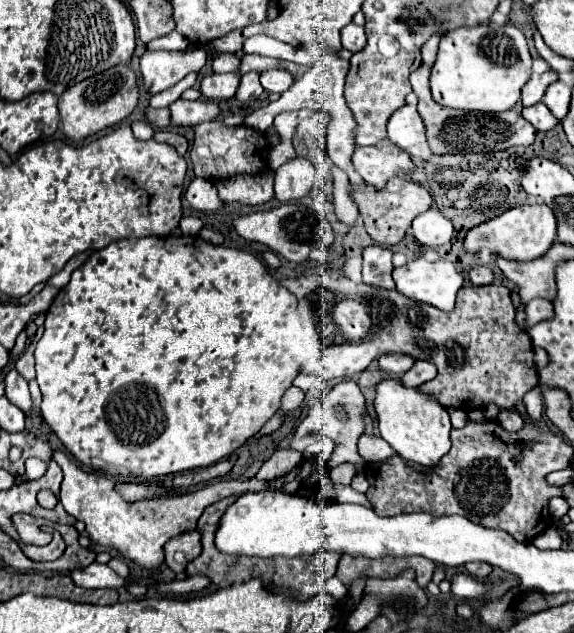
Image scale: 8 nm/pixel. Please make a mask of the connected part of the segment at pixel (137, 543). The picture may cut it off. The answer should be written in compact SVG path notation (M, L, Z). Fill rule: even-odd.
M53 449L53 459L63 469L63 475L65 475L61 483L61 495L59 495L59 501L63 503L65 511L85 523L85 529L95 543L103 547L109 547L109 545L117 547L127 561L145 569L157 569L163 563L165 559L163 545L179 533L193 531L205 507L235 493L249 493L249 491L259 493L259 491L265 491L267 487L265 481L259 481L255 477L247 481L217 481L185 495L141 499L141 501L129 503L115 491L113 479L101 473L79 469L75 461L59 449Z

